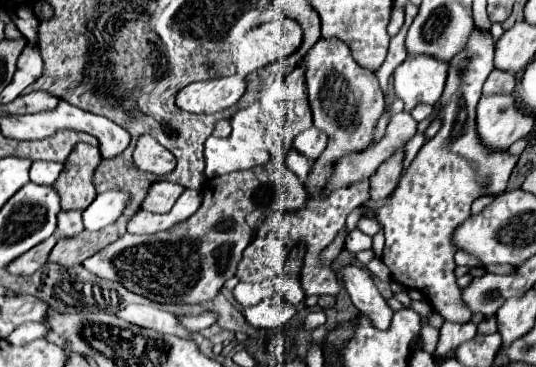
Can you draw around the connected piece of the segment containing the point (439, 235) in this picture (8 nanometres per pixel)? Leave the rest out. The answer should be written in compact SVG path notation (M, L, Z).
M474 29L474 35L470 37L470 47L466 47L466 51L458 53L450 61L446 89L444 89L442 99L440 99L442 111L438 115L442 119L442 129L438 131L436 137L428 139L424 143L424 147L418 151L418 155L414 157L414 161L410 163L406 173L402 175L390 201L386 201L382 207L370 207L370 205L358 207L348 215L345 223L346 235L348 235L358 227L360 217L370 217L370 213L372 213L374 219L384 227L384 233L386 233L386 247L382 253L382 261L392 271L394 281L402 283L404 287L422 291L424 297L428 299L428 303L446 321L454 321L454 323L466 323L466 319L472 317L472 311L464 305L462 289L456 283L456 275L454 275L456 245L452 241L452 235L470 217L470 205L474 199L484 197L484 195L496 197L496 195L502 195L506 191L510 173L512 173L514 165L518 163L516 155L510 155L508 151L496 151L496 149L486 147L480 141L478 131L476 131L476 101L482 95L482 85L484 85L486 77L494 69L492 59L494 59L494 49L492 49L490 33L480 33L478 29Z

